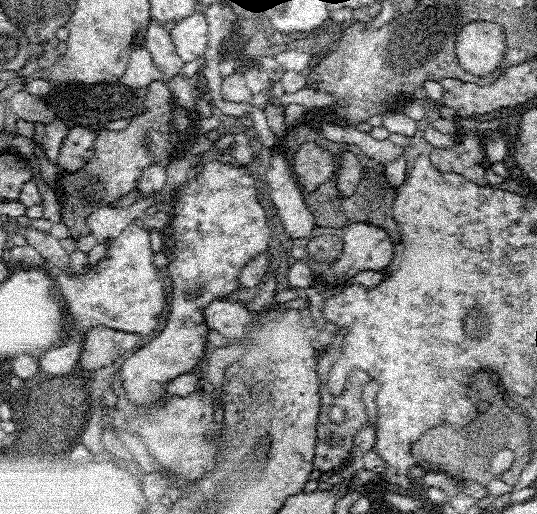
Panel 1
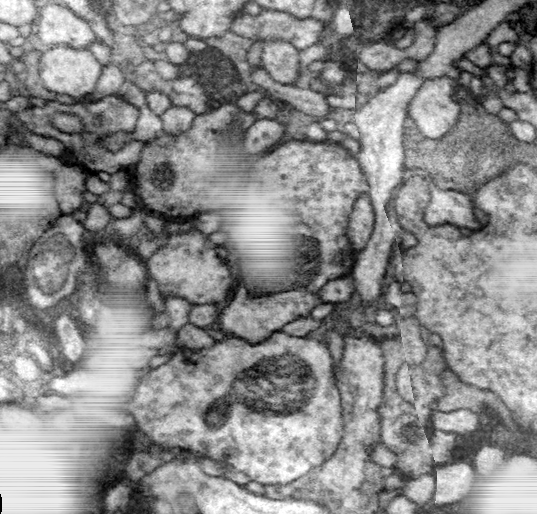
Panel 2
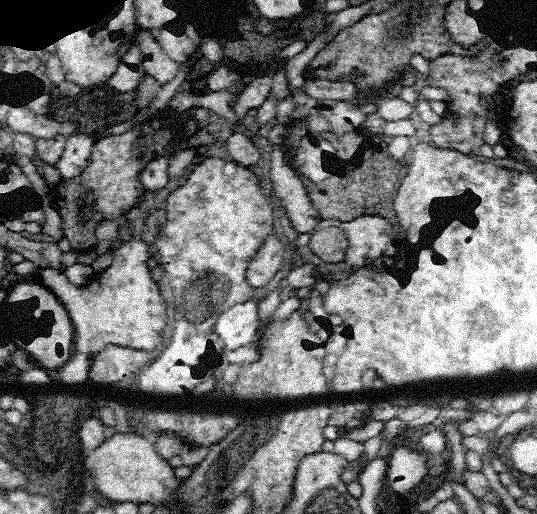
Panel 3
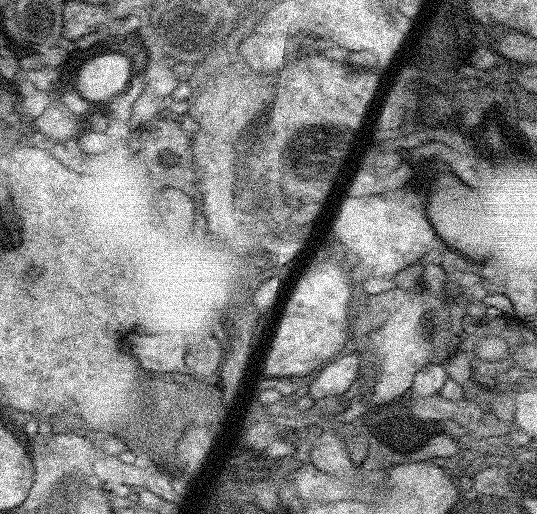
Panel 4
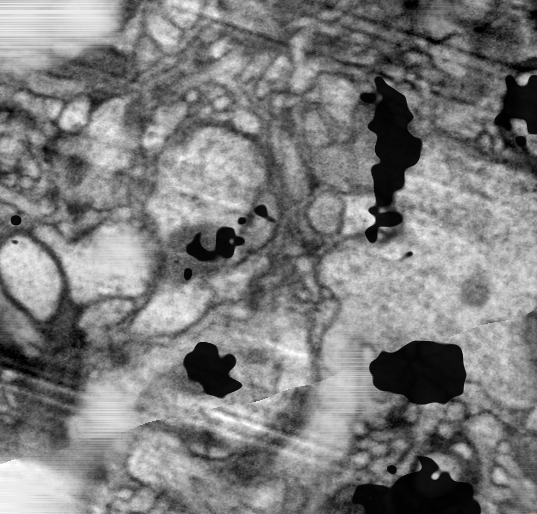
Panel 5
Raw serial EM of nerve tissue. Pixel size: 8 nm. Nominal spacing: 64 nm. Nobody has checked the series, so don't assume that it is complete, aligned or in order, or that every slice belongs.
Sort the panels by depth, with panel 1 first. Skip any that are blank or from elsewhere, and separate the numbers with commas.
1, 3, 5, 4, 2

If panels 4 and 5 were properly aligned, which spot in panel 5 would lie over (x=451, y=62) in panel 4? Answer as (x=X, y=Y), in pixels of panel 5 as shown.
(x=24, y=428)

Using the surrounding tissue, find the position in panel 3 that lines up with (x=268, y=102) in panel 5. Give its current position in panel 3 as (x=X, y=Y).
(x=268, y=132)

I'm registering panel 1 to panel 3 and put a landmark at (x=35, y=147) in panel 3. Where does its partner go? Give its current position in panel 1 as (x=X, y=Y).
(x=39, y=134)

